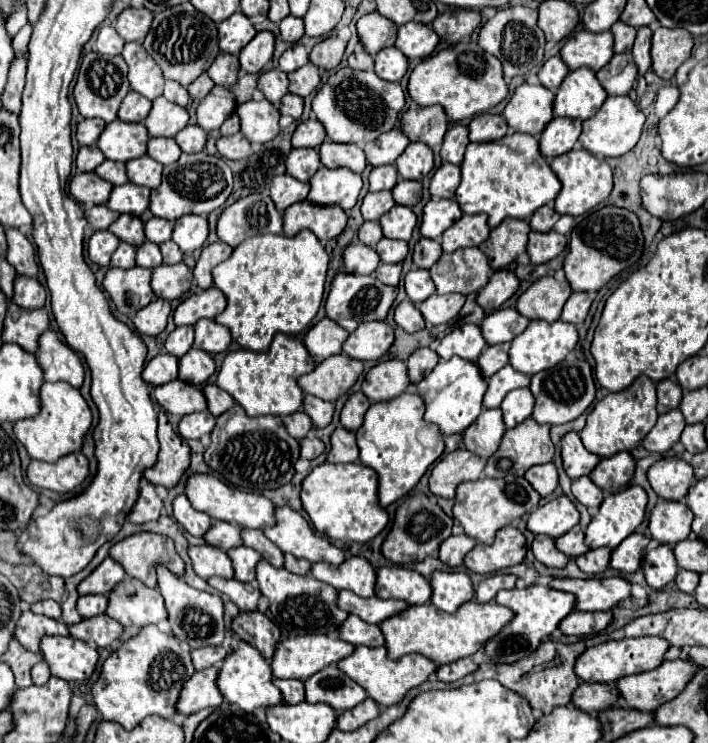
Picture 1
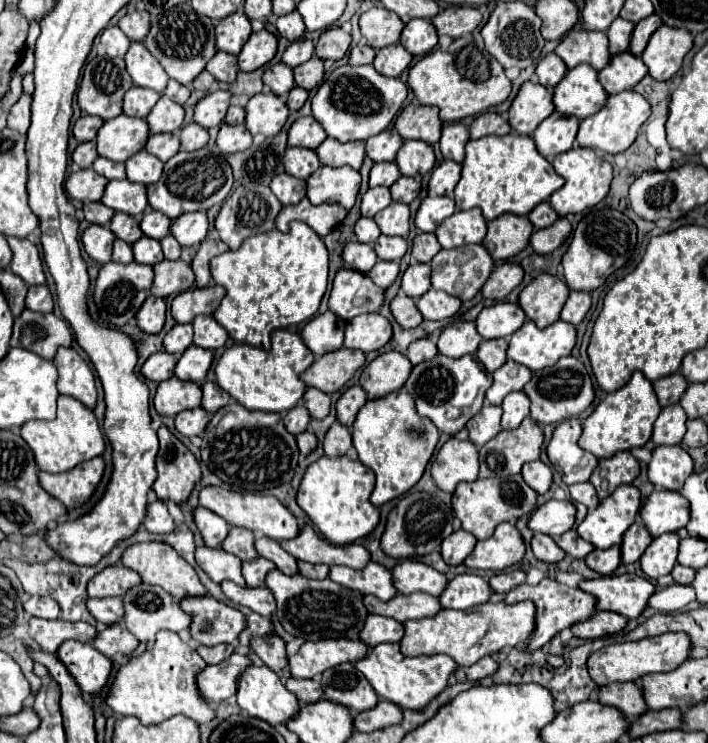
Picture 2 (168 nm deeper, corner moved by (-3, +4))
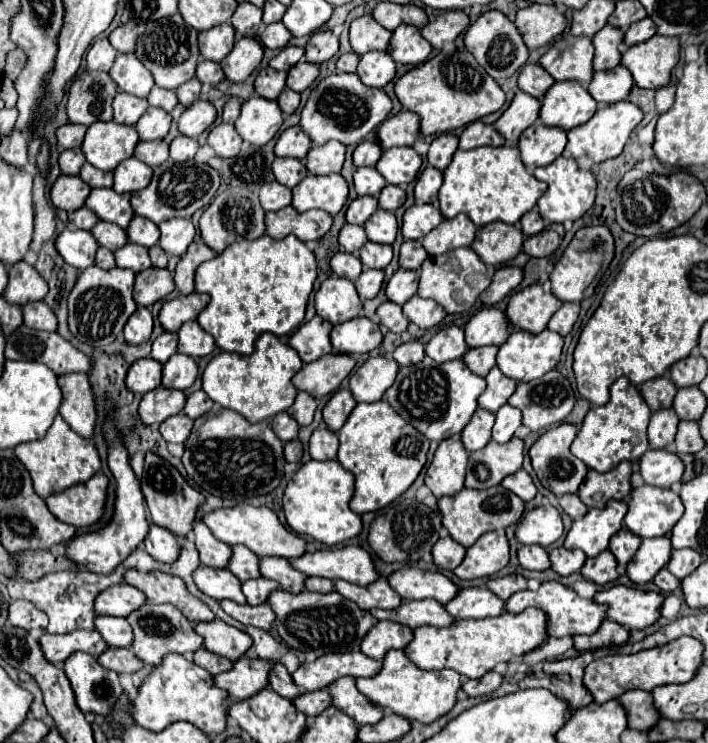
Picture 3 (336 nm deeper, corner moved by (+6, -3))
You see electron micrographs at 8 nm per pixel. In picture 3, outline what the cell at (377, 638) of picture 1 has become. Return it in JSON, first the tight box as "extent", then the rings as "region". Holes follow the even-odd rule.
{"extent":[362,620,414,660],"region":[[[380,620],[368,636],[362,640],[362,652],[374,660],[384,660],[388,650],[394,648],[406,648],[410,640],[414,638],[412,630],[404,624],[390,622],[390,620]]]}

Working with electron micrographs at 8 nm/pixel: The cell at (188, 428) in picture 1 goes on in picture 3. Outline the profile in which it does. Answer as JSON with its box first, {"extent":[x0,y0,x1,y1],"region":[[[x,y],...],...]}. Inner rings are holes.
{"extent":[160,412,194,442],"region":[[[180,412],[172,418],[166,418],[160,424],[160,434],[166,442],[186,442],[186,438],[190,436],[192,426],[194,426],[194,422]]]}

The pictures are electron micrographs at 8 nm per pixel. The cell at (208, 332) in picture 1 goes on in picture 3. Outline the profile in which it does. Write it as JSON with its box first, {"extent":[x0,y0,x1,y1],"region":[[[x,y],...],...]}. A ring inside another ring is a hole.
{"extent":[178,320,214,358],"region":[[[196,320],[182,324],[178,330],[178,352],[192,356],[192,358],[202,358],[208,356],[214,350],[214,338],[200,328]]]}

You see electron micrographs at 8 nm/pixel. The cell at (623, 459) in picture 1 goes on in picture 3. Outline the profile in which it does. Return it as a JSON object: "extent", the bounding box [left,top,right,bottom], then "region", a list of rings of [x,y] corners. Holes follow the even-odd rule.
{"extent":[578,460,632,508],"region":[[[626,460],[604,474],[590,470],[578,490],[578,496],[588,508],[604,508],[610,500],[624,500],[632,488],[630,474],[632,468]]]}

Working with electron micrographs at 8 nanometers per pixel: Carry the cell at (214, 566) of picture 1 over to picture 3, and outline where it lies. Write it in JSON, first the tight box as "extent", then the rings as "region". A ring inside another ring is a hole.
{"extent":[194,566,246,604],"region":[[[200,566],[194,572],[194,582],[196,586],[208,594],[214,600],[234,600],[236,604],[246,604],[246,598],[242,594],[242,584],[240,580],[230,572],[230,570],[216,570],[208,566]]]}

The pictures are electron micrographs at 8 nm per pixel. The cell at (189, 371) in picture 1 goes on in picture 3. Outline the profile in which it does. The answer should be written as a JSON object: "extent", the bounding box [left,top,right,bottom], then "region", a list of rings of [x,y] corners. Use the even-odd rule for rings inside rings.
{"extent":[162,354,198,390],"region":[[[174,354],[164,366],[162,366],[162,386],[174,388],[174,390],[186,390],[194,384],[198,376],[198,366],[190,356]]]}

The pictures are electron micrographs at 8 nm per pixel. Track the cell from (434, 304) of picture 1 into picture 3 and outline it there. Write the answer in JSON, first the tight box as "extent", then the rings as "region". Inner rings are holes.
{"extent":[404,296,446,330],"region":[[[412,296],[404,304],[404,314],[410,322],[414,322],[418,328],[424,328],[424,330],[440,324],[446,316],[446,312],[444,312],[444,308],[440,308],[440,304],[436,304],[434,300],[424,300],[420,296]]]}

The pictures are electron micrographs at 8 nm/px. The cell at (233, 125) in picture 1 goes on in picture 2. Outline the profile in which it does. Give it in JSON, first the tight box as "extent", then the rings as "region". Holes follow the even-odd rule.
{"extent":[225,107,245,125],"region":[[[231,107],[227,111],[227,117],[225,117],[225,123],[229,125],[241,125],[245,119],[245,109],[243,107]]]}

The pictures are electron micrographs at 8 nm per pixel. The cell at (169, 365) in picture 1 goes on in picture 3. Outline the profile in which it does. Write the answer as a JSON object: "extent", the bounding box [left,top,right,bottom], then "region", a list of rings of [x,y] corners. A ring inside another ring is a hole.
{"extent":[126,358,162,394],"region":[[[142,358],[136,360],[130,366],[130,372],[126,376],[126,388],[130,392],[140,392],[146,394],[162,384],[162,364],[152,360],[152,358]]]}

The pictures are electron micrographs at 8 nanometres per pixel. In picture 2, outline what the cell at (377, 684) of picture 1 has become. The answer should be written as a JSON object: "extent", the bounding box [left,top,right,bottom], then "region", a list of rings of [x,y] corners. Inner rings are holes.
{"extent":[355,643,457,709],"region":[[[399,643],[375,645],[363,659],[355,661],[355,669],[365,675],[375,693],[399,707],[423,709],[433,697],[437,697],[445,687],[457,663],[447,655],[419,655],[405,657],[399,651]]]}

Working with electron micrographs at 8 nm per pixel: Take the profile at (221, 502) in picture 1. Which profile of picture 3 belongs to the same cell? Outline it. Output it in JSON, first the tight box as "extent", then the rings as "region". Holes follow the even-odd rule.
{"extent":[204,504,308,558],"region":[[[240,504],[240,506],[234,506],[234,508],[220,508],[220,510],[214,510],[214,512],[206,514],[204,524],[212,530],[212,534],[218,540],[222,540],[222,542],[226,542],[230,546],[244,544],[254,554],[258,554],[260,558],[264,558],[264,556],[298,558],[298,556],[306,554],[306,550],[308,550],[308,542],[302,536],[298,536],[292,530],[288,530],[286,526],[282,526],[278,516],[266,506],[256,508],[256,506]]]}

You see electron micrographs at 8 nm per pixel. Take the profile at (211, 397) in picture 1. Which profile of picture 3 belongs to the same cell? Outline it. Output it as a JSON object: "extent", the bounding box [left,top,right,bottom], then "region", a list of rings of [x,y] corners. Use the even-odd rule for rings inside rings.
{"extent":[184,390,212,420],"region":[[[198,390],[198,392],[192,392],[186,400],[186,406],[184,406],[184,414],[192,420],[196,420],[198,416],[206,414],[210,408],[212,408],[212,400],[206,396],[204,390]]]}

